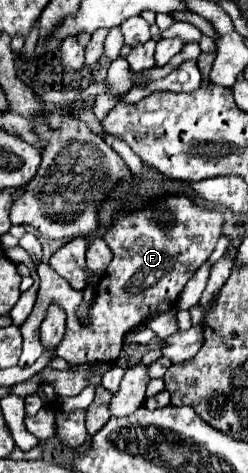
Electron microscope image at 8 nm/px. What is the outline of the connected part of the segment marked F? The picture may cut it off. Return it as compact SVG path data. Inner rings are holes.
M183 194L159 198L155 206L147 206L141 212L117 218L111 232L103 236L111 248L113 260L107 268L107 274L97 284L95 298L87 304L87 324L81 324L77 316L77 310L83 304L83 292L73 290L49 264L41 262L37 266L37 274L41 278L37 302L20 327L23 343L19 366L31 366L41 356L39 324L43 322L43 316L51 304L59 304L67 314L67 332L57 346L57 354L61 358L65 358L69 364L117 360L123 338L133 328L147 322L155 312L167 312L177 304L183 286L215 250L223 222L225 218L221 212L203 210Z

